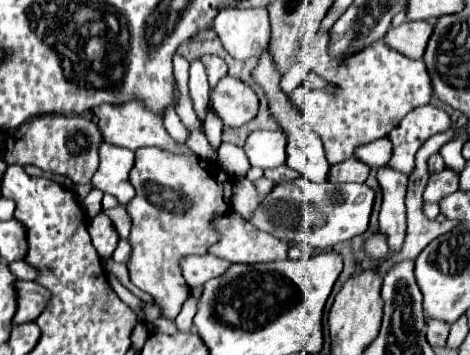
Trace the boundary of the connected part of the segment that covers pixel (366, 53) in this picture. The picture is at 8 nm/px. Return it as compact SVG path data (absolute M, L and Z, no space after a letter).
M319 31L317 35L317 65L313 67L317 75L335 87L335 91L327 93L319 89L313 91L309 99L289 101L309 121L311 129L323 141L327 161L335 165L353 157L359 145L387 137L389 131L397 127L399 121L415 107L429 105L433 87L423 59L409 59L385 45L381 39L349 57L331 57L329 33L330 31Z

